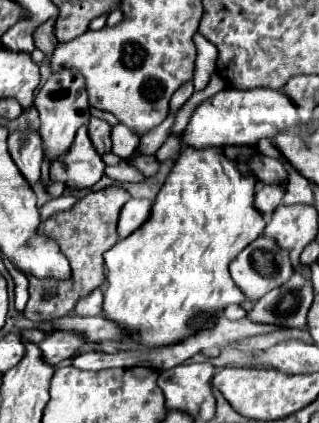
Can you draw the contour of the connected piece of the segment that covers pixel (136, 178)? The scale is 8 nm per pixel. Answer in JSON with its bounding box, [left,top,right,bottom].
[106,164,146,182]

